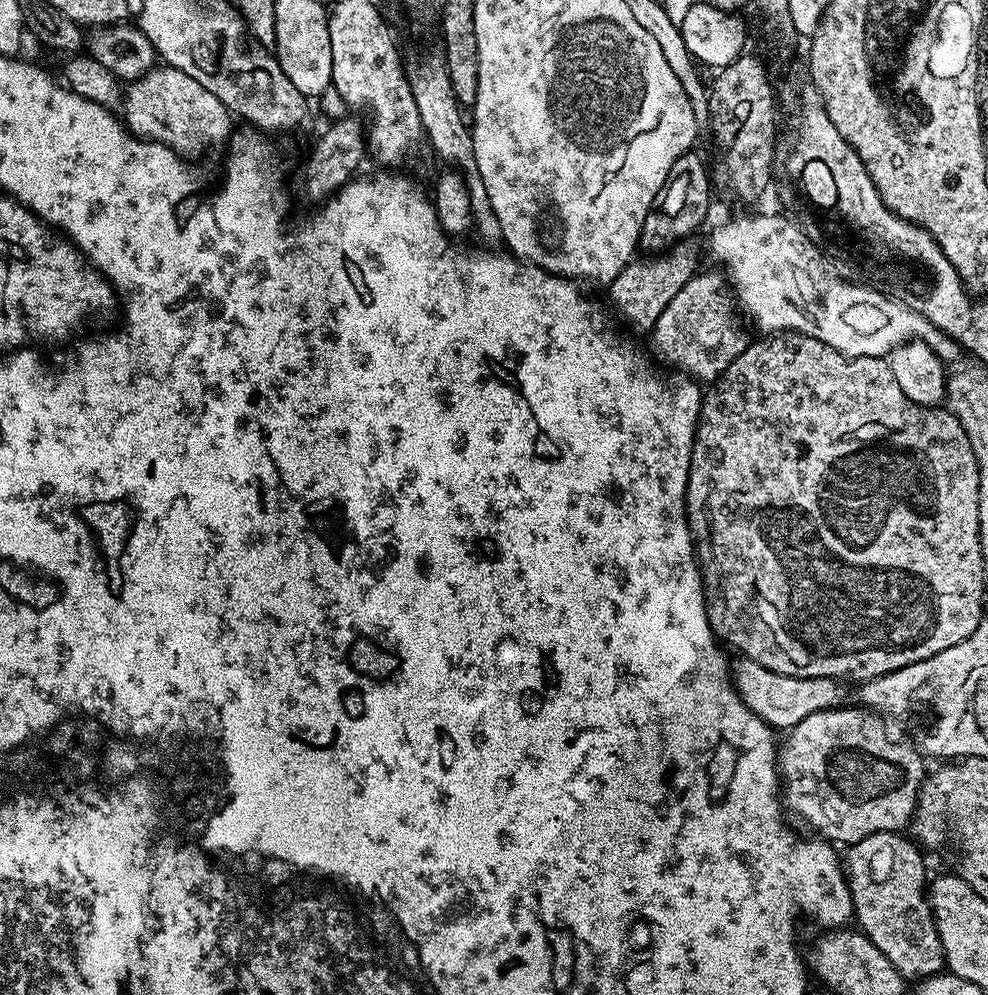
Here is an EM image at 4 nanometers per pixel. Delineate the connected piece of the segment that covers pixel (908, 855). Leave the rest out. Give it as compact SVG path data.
M875 832L862 838L847 849L846 879L852 895L854 920L860 923L857 924L859 931L890 958L901 976L923 978L943 973L946 965L942 942L926 899L925 853L909 840L900 832Z

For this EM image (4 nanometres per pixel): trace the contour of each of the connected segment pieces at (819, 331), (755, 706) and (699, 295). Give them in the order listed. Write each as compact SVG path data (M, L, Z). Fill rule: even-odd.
M744 216L741 220L732 220L729 224L724 224L712 236L712 252L728 267L727 275L730 277L731 283L736 283L736 292L734 288L734 296L746 311L752 315L752 320L761 328L764 334L783 334L786 332L799 332L801 336L813 336L822 342L826 342L834 350L838 350L844 356L878 356L887 357L892 349L900 344L906 344L909 340L922 340L926 346L930 346L930 350L934 350L934 354L939 360L951 362L951 360L959 361L962 356L962 349L955 340L952 340L942 330L938 330L926 318L922 318L922 314L918 314L914 310L910 310L905 304L899 300L893 300L885 292L879 292L877 288L867 288L865 284L853 284L851 280L845 280L843 276L835 271L828 272L829 265L826 263L826 257L823 252L817 248L816 244L804 233L803 228L795 219L787 220L784 216Z
M741 659L741 664L734 668L734 683L740 697L744 699L744 705L753 712L755 716L759 716L765 724L771 726L773 729L790 730L798 722L807 721L810 716L814 715L820 710L829 711L835 707L843 705L844 690L843 686L837 679L822 678L822 677L792 677L784 676L782 673L773 672L769 667L759 664L750 659Z
M702 272L695 273L690 282L686 282L674 294L648 339L652 342L653 352L666 363L674 364L701 383L712 384L745 352L752 343L752 338L736 327L732 318L734 300L729 289L728 292L726 290L727 279Z

